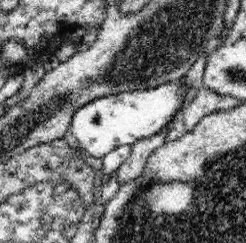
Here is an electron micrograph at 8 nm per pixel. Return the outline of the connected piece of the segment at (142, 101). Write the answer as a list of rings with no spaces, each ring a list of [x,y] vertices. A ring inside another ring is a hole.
[[[179,80],[155,88],[98,97],[75,112],[68,131],[77,139],[81,152],[103,158],[118,146],[132,145],[161,132],[179,112],[185,89]]]

